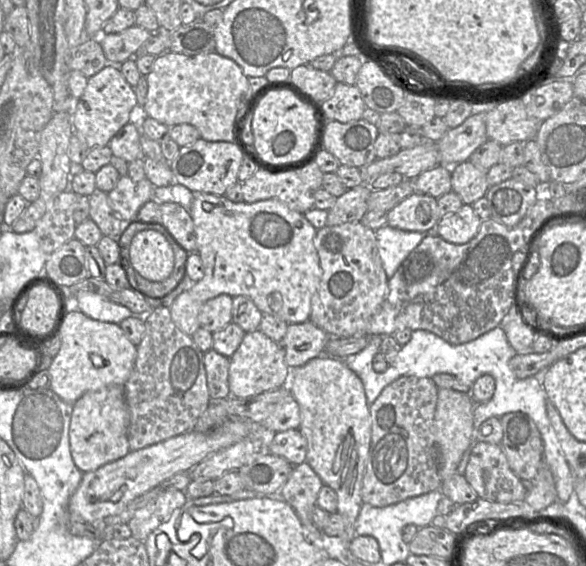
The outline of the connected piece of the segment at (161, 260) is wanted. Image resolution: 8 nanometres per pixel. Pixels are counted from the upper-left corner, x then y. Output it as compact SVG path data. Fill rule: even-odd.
M144 230L132 239L130 261L145 280L162 282L174 269L174 252L163 234L155 230Z

